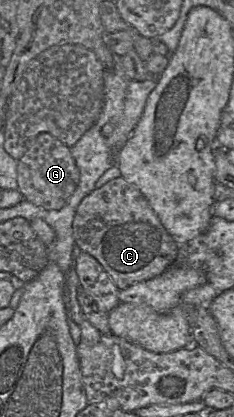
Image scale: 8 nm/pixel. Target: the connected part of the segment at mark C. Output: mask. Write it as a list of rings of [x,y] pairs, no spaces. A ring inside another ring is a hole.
[[[122,176],[95,188],[79,204],[74,220],[75,244],[93,256],[118,290],[152,279],[175,261],[178,246],[161,224],[144,195]]]

